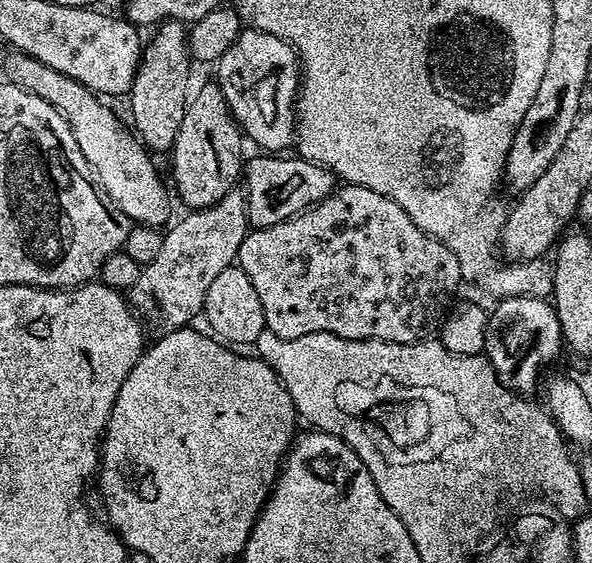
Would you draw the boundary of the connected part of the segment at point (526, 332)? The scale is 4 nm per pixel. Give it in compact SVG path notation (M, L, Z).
M503 297L495 305L486 318L484 355L504 387L514 393L533 394L537 385L539 388L542 368L564 353L560 319L546 297Z

